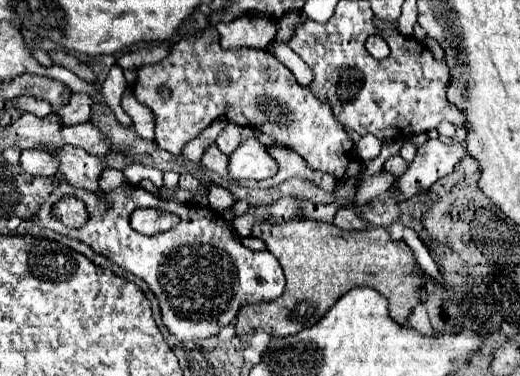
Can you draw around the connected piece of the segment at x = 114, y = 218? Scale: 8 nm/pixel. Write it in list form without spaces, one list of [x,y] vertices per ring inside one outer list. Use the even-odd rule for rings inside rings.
[[[61,180],[61,184],[51,192],[49,200],[39,206],[37,214],[33,216],[33,224],[75,238],[91,246],[93,252],[145,280],[159,300],[165,328],[181,342],[215,336],[221,326],[235,322],[241,304],[275,300],[285,288],[279,260],[271,256],[269,250],[253,252],[241,246],[237,242],[237,232],[219,212],[215,216],[215,212],[205,206],[161,200],[141,186],[123,184],[111,192],[105,192],[105,198],[101,200],[95,192],[75,188]],[[65,196],[75,196],[87,204],[91,214],[87,226],[71,230],[51,216],[51,206]],[[137,208],[173,212],[181,216],[181,224],[155,236],[139,234],[129,224],[129,218]]]

